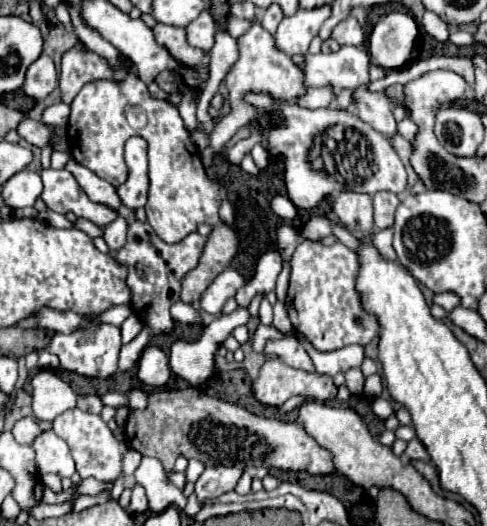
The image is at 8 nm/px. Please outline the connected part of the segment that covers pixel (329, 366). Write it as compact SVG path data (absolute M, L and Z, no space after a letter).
M299 336L297 340L303 344L307 354L311 356L311 360L313 360L319 374L335 376L337 372L345 372L353 366L361 366L361 362L363 362L363 346L353 344L353 346L341 348L341 350L321 352L321 350L315 350L313 344L305 336Z

